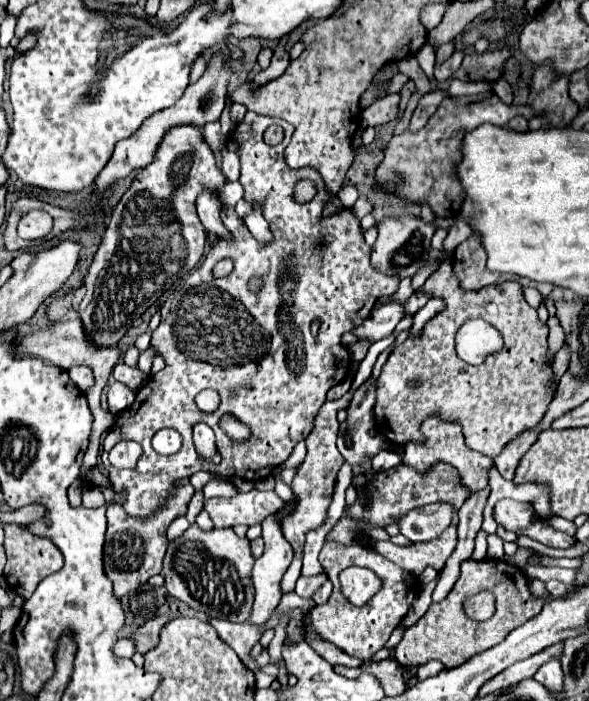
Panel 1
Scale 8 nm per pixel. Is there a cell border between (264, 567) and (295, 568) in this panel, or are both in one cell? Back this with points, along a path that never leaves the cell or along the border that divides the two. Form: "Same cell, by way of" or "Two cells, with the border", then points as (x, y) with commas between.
Two cells, with the border (279, 516), (280, 531), (283, 533), (284, 539), (287, 540), (294, 550), (293, 561), (281, 582), (284, 593)

